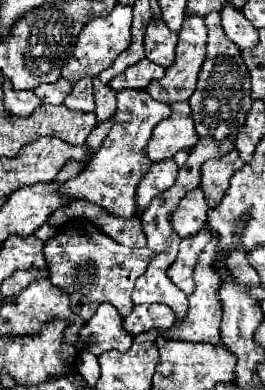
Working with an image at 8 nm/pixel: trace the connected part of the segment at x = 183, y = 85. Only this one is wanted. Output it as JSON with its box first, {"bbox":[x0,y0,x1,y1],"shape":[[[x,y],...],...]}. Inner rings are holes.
{"bbox":[144,16,206,104],"shape":[[[192,16],[184,20],[182,30],[178,32],[178,44],[176,44],[176,60],[170,68],[166,68],[166,74],[160,80],[150,82],[144,90],[154,96],[154,100],[164,102],[164,104],[172,104],[172,102],[180,102],[180,100],[188,100],[196,88],[196,80],[198,80],[198,72],[204,60],[206,52],[206,26],[204,20],[200,16]]]}

